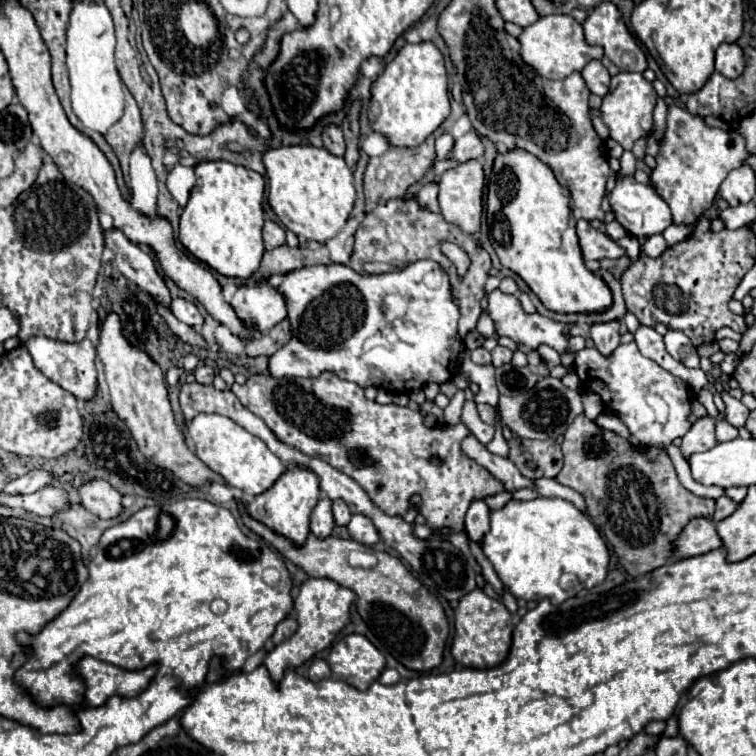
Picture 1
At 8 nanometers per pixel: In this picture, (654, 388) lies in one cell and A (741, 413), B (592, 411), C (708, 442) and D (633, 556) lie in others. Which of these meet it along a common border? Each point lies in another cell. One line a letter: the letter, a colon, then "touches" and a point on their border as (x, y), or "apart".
A: apart
B: touches (597, 396)
C: touches (687, 431)
D: touches (654, 445)

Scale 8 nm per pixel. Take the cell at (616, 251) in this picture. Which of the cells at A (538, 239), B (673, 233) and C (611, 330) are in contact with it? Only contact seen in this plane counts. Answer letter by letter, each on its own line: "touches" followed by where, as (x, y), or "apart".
A: touches (579, 243)
B: apart
C: apart

